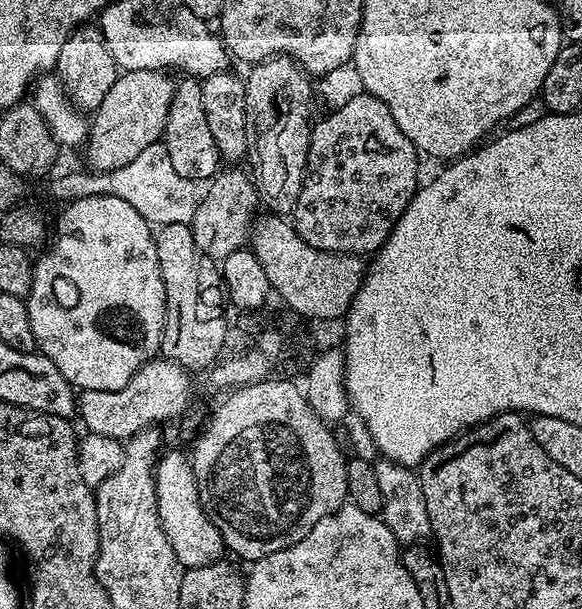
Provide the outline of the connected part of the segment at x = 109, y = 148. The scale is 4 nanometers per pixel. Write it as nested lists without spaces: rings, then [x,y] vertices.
[[[157,69],[124,71],[116,75],[113,86],[109,86],[109,94],[105,94],[101,106],[89,120],[85,141],[88,169],[109,172],[126,166],[145,147],[162,141],[176,85],[176,81],[169,77],[166,71]]]

